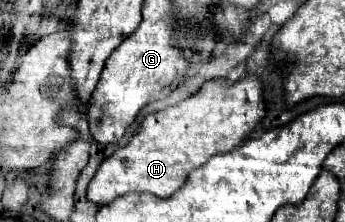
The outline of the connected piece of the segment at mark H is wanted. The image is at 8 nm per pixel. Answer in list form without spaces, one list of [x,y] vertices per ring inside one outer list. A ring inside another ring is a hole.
[[[253,74],[237,82],[217,78],[205,82],[179,104],[147,114],[139,132],[129,138],[127,146],[101,162],[97,174],[89,182],[87,198],[103,206],[129,192],[151,192],[161,198],[171,196],[187,182],[189,172],[201,168],[211,154],[237,148],[263,124],[267,116],[263,92],[265,84]]]

